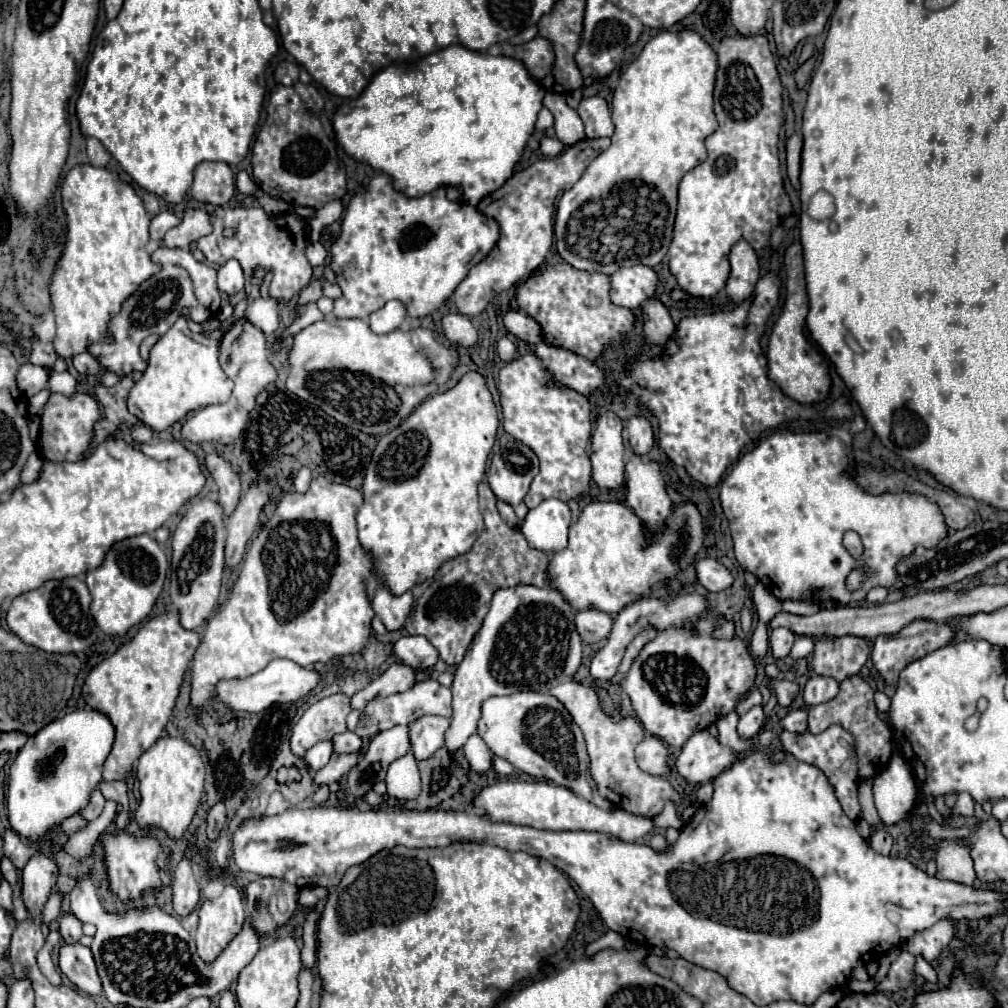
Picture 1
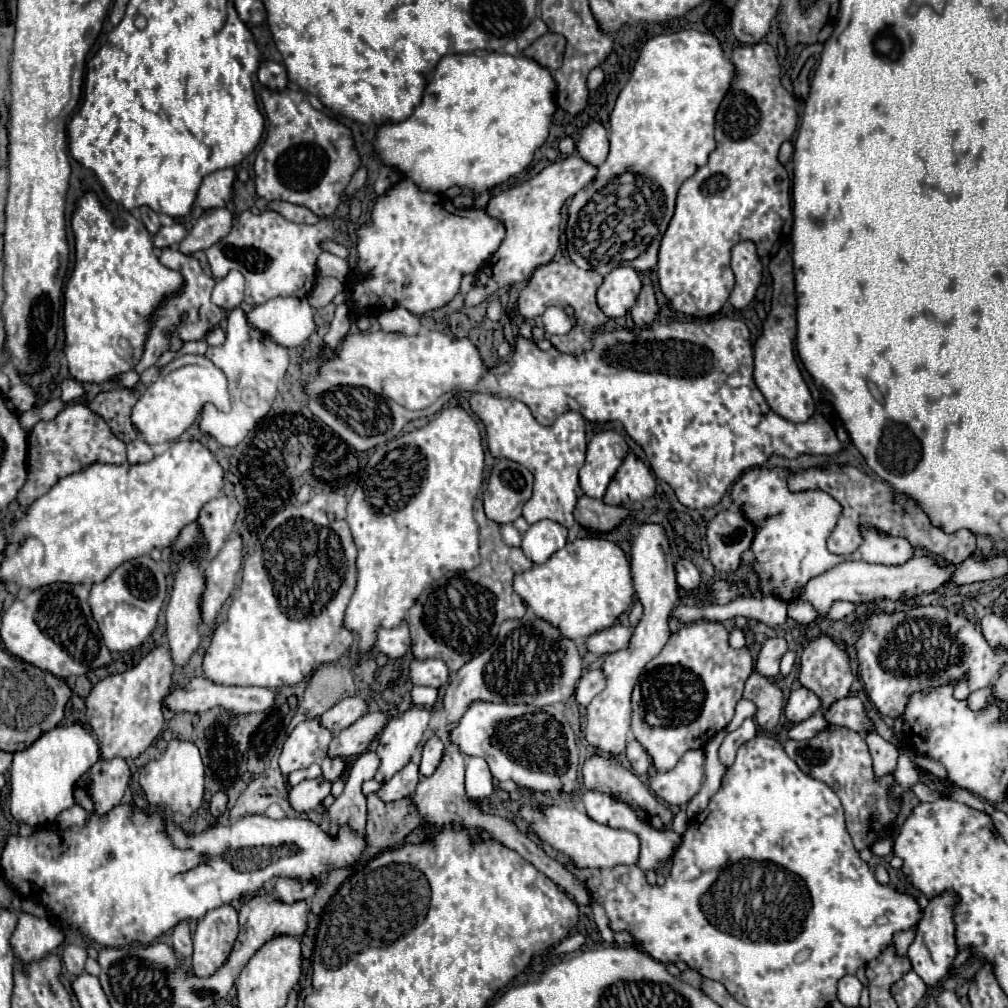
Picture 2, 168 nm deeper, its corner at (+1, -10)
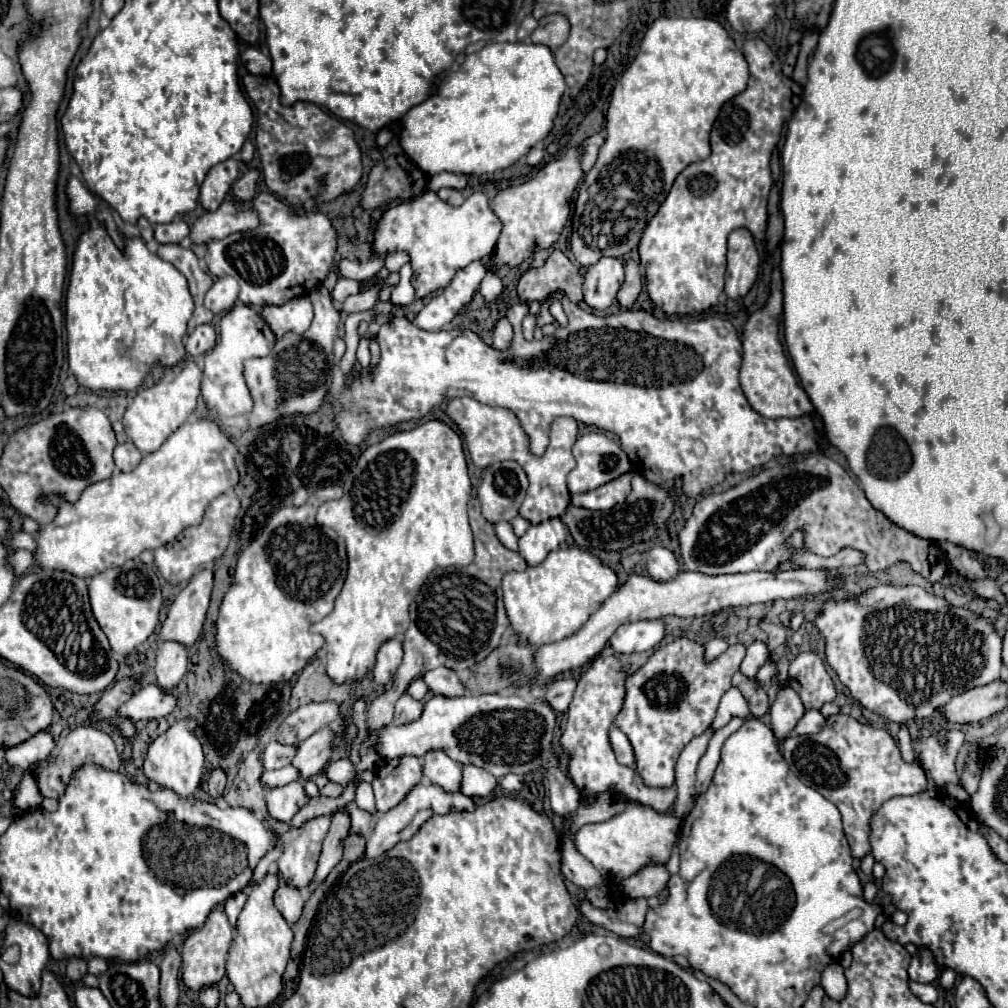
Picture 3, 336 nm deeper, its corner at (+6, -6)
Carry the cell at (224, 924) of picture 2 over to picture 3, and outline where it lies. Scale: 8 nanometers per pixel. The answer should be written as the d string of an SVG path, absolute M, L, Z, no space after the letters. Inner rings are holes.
M221 908L211 910L205 924L201 928L197 928L195 932L191 932L187 936L187 940L183 942L183 950L181 950L181 958L183 958L181 980L183 980L183 984L191 990L215 986L225 976L225 958L231 948L231 942L233 942L233 928L231 928L225 912Z

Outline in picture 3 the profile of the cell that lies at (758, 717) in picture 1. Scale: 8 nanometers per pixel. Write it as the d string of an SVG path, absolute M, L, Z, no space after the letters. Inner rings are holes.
M733 718L727 726L719 728L719 730L713 734L713 738L711 738L711 742L709 742L709 748L707 748L707 752L703 754L703 758L699 760L699 766L697 766L697 778L695 778L695 794L697 794L697 796L699 796L701 792L705 792L705 788L709 788L709 784L711 784L713 772L715 772L715 768L717 768L717 764L719 764L719 758L721 758L721 746L723 746L723 742L725 742L735 730L739 730L741 726L743 726L743 720L741 720L741 718Z

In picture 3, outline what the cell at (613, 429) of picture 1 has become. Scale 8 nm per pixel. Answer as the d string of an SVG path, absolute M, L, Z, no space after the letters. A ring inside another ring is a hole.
M589 432L589 434L579 436L573 446L573 456L577 460L577 466L575 466L575 470L571 470L571 474L567 478L567 486L569 486L571 494L595 490L595 488L599 488L607 482L613 482L619 476L631 472L631 462L627 458L627 454L621 450L621 446L615 440L611 440L603 432Z

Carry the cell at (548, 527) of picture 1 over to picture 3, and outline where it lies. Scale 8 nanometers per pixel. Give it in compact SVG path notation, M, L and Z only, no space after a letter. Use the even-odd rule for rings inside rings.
M559 518L531 524L525 536L519 538L519 552L529 566L537 566L551 550L557 550L565 542L565 538L567 526Z

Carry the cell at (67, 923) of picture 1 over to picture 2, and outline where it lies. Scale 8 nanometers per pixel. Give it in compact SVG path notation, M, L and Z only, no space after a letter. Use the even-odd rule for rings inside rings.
M66 944L64 948L64 954L62 954L62 960L68 968L70 974L80 974L84 970L84 960L86 960L86 950L84 946L78 946L78 944Z

